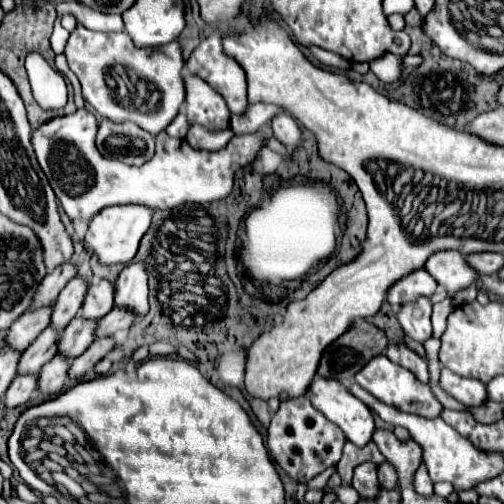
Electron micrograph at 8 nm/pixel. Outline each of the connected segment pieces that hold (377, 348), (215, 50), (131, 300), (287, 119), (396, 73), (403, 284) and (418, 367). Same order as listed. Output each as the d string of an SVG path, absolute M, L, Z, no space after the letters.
M355 320L345 334L325 348L317 376L335 378L347 384L375 354L385 352L385 348L387 336L377 326L365 320Z
M217 28L213 30L191 54L191 58L187 60L187 72L193 72L195 76L201 76L203 80L207 80L225 100L227 106L231 110L231 114L241 114L247 108L247 80L245 80L245 72L239 66L239 62L231 56L227 56L223 52L223 38L231 36L229 28Z
M127 264L115 280L115 306L131 310L135 318L143 318L149 312L147 294L147 272L143 264Z
M277 114L273 120L271 120L271 126L273 126L273 134L279 142L291 146L291 148L299 148L303 144L303 134L301 134L301 128L297 124L297 120L291 116L291 114Z
M387 52L387 54L371 60L369 66L371 66L371 72L373 72L375 76L377 76L377 74L393 74L393 76L387 76L387 78L383 76L383 78L381 78L385 83L397 84L399 78L401 78L401 60L399 60L395 54L389 54L389 52Z
M419 268L419 270L415 270L415 272L403 276L401 280L397 280L397 282L389 288L389 292L387 292L387 302L389 302L393 308L397 308L397 306L401 306L403 302L415 300L415 298L419 298L419 296L433 296L433 292L437 290L437 286L439 286L439 284L435 282L435 278L433 278L427 270Z
M389 344L387 348L387 358L407 370L411 370L415 374L415 378L423 384L429 382L429 372L427 372L427 362L425 358L421 358L417 352L405 348L405 346L397 346L397 344Z

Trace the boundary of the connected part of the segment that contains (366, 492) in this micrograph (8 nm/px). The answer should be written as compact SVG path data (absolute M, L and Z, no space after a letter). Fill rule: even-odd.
M365 462L359 464L355 468L355 476L353 476L353 488L359 492L361 500L371 500L379 494L381 486L377 482L377 464L373 462Z

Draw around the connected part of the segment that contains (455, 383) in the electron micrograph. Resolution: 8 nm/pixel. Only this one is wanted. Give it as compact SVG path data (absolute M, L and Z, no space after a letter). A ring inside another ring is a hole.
M447 368L441 369L441 386L461 404L465 406L483 406L489 402L487 396L487 384L473 380L473 378L463 378L453 374Z

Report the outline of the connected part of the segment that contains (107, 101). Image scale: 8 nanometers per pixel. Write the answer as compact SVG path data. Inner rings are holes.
M77 24L75 30L71 32L69 40L67 40L63 54L69 62L69 68L73 70L73 74L81 82L83 98L97 112L107 112L107 114L101 114L103 118L109 118L109 120L115 120L115 122L131 120L137 126L141 126L143 130L147 130L151 134L159 134L177 116L177 112L181 110L181 104L185 100L185 88L183 88L183 78L181 78L183 58L181 58L179 42L175 40L175 42L163 44L159 48L139 48L139 46L133 44L133 40L129 36L111 36L111 34L115 34L115 32L93 32L93 30L87 30L83 24ZM117 64L131 68L139 78L145 78L153 86L157 86L157 90L161 92L161 100L159 100L159 104L153 112L129 110L129 108L119 106L113 100L111 90L107 90L107 84L105 84L105 70L111 68L111 66L117 66Z

